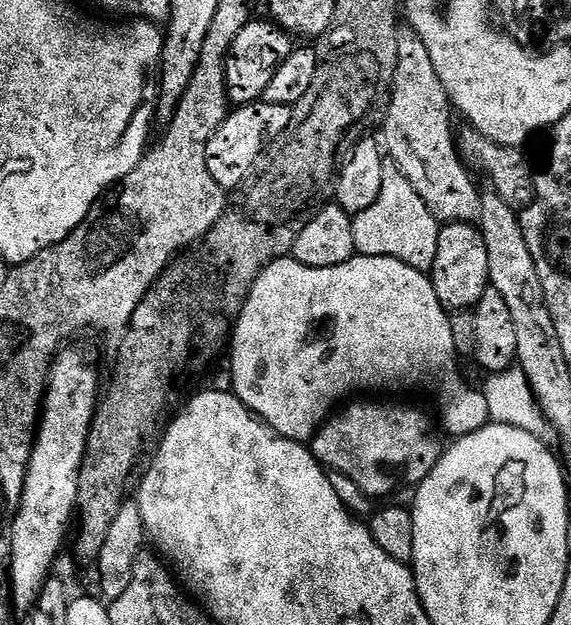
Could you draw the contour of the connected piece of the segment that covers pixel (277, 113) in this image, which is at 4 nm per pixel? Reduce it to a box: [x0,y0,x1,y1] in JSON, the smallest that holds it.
[207,99,292,190]

